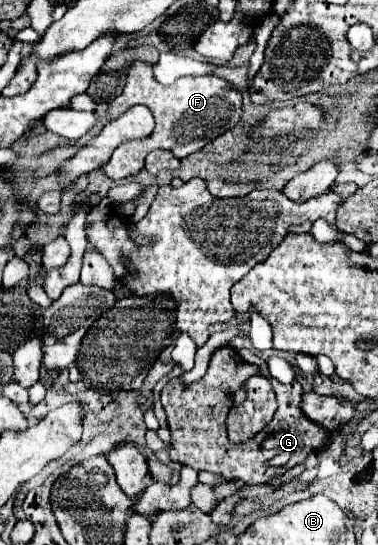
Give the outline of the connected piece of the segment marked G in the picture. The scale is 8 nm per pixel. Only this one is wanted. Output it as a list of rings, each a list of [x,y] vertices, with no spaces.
[[[221,347],[213,353],[211,357],[211,363],[209,363],[209,369],[205,373],[203,379],[191,383],[189,387],[183,387],[181,379],[175,377],[171,379],[165,389],[161,391],[161,403],[165,407],[165,413],[167,413],[167,423],[169,423],[169,429],[171,429],[171,445],[165,447],[165,443],[157,437],[155,431],[147,431],[147,447],[151,447],[153,451],[161,451],[161,449],[167,449],[171,459],[179,461],[181,465],[189,465],[193,467],[195,471],[211,471],[211,473],[221,473],[227,481],[233,481],[233,479],[239,479],[243,481],[245,485],[263,485],[263,483],[269,483],[271,479],[283,475],[287,469],[299,465],[305,461],[305,457],[313,451],[321,451],[327,441],[329,441],[329,431],[321,429],[319,425],[313,425],[305,415],[301,415],[301,385],[297,381],[289,383],[289,385],[283,385],[279,383],[277,379],[271,378],[270,383],[275,395],[277,395],[277,413],[273,417],[273,421],[263,429],[259,431],[253,439],[249,439],[247,443],[231,443],[229,437],[227,437],[227,413],[231,409],[231,401],[233,401],[233,393],[237,391],[237,387],[245,381],[245,377],[251,377],[251,375],[257,375],[257,367],[249,365],[249,363],[243,363],[239,359],[239,355],[231,349],[231,347]]]

